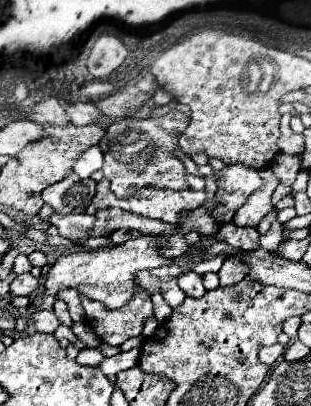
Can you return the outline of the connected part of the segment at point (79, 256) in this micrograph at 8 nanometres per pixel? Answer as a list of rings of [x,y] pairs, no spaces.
[[[136,237],[128,239],[122,245],[112,245],[108,249],[96,249],[96,251],[80,251],[66,257],[60,257],[48,271],[44,291],[32,299],[34,305],[42,305],[48,295],[58,297],[64,289],[76,289],[80,295],[86,295],[88,299],[102,301],[106,307],[116,309],[122,307],[138,289],[138,283],[134,281],[134,273],[140,269],[154,269],[162,265],[172,265],[172,259],[166,259],[158,253],[158,245],[164,241],[156,241],[152,237]]]

